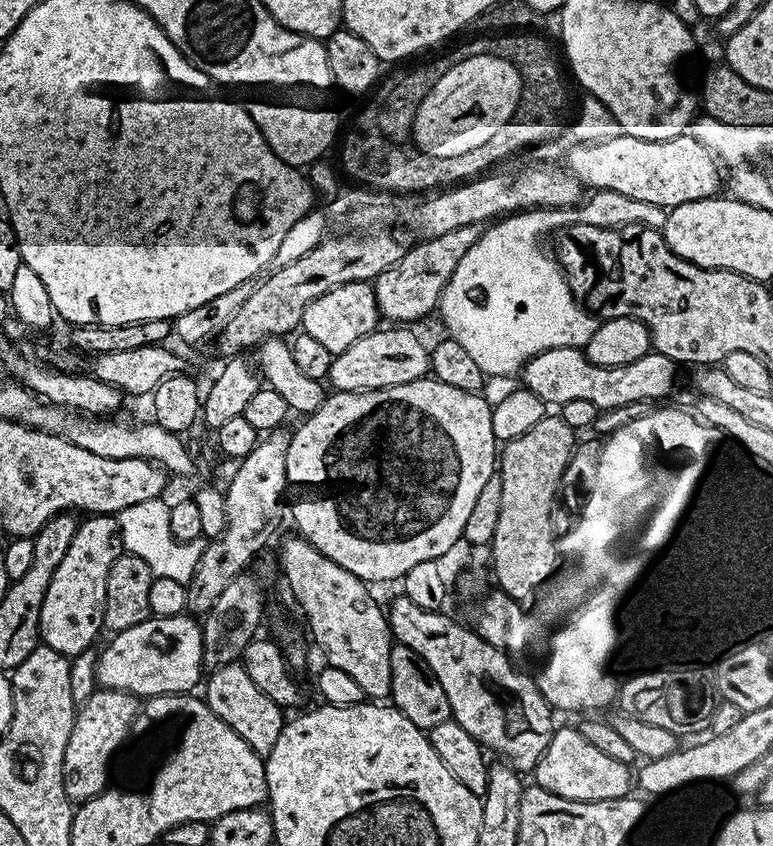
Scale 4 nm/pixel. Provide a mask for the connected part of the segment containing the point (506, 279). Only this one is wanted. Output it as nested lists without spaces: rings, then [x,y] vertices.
[[[595,189],[591,193],[591,200],[581,206],[564,209],[542,208],[539,210],[525,210],[515,214],[505,215],[497,219],[491,226],[485,227],[480,233],[478,242],[466,250],[462,262],[458,262],[458,270],[450,278],[444,292],[440,295],[438,316],[444,319],[448,327],[447,335],[478,362],[485,377],[512,376],[523,369],[525,363],[532,357],[542,354],[546,350],[555,348],[583,349],[590,342],[598,323],[597,317],[589,312],[572,296],[567,277],[559,266],[555,257],[542,254],[540,238],[542,234],[555,233],[571,224],[602,226],[603,228],[619,228],[628,224],[646,224],[651,228],[663,229],[668,212],[656,212],[656,206],[650,203],[638,202],[618,194],[617,191]]]

